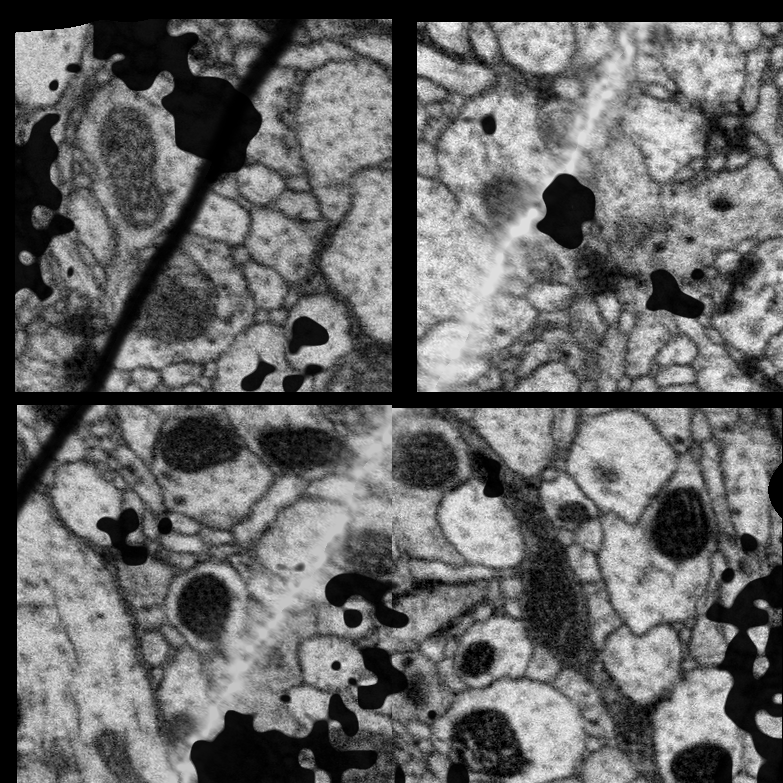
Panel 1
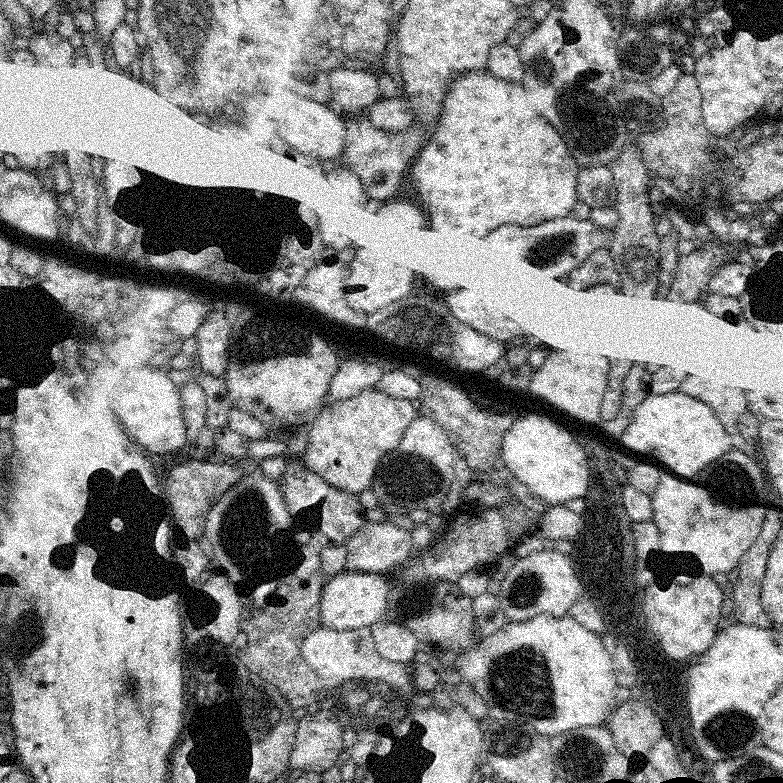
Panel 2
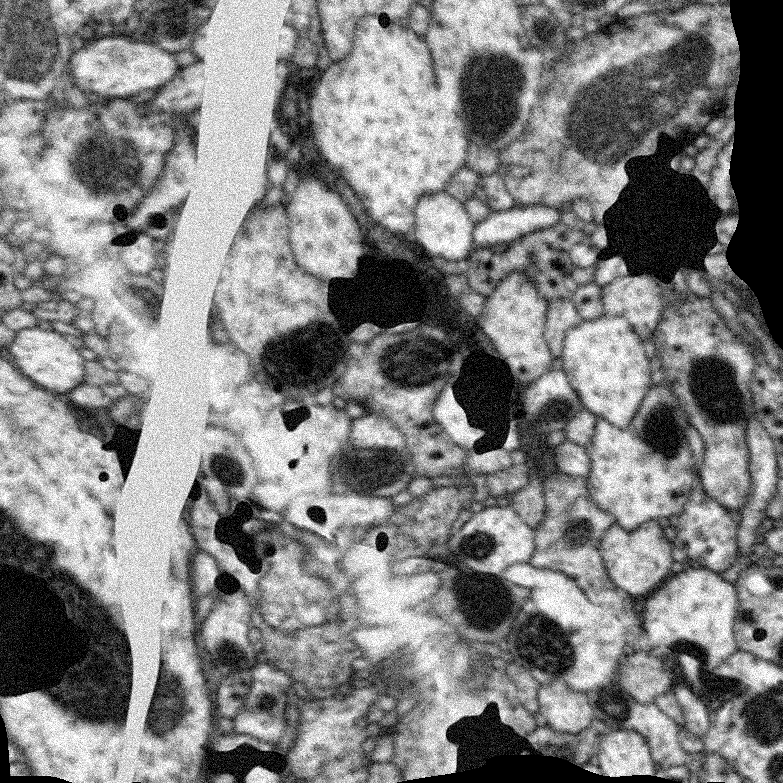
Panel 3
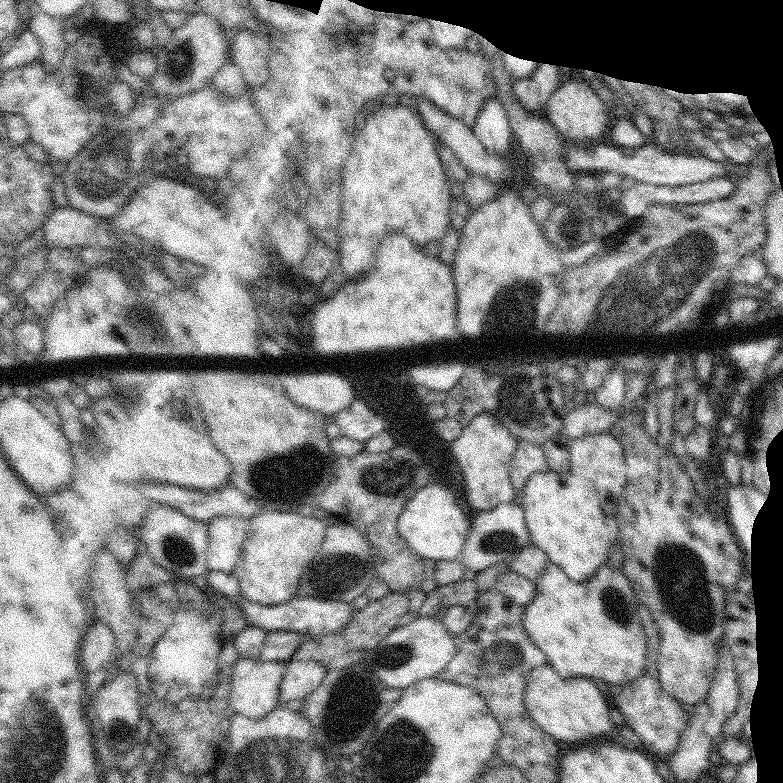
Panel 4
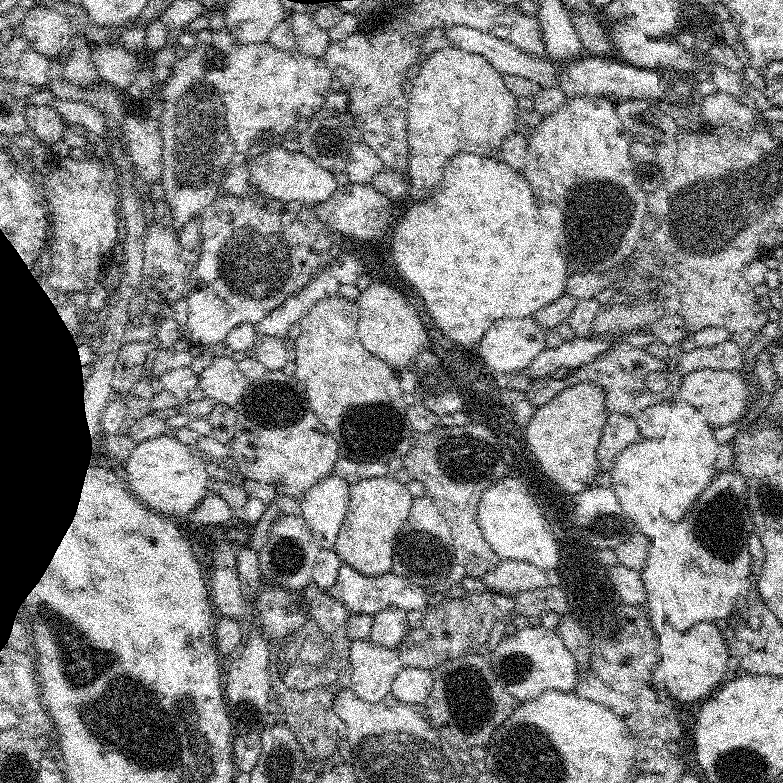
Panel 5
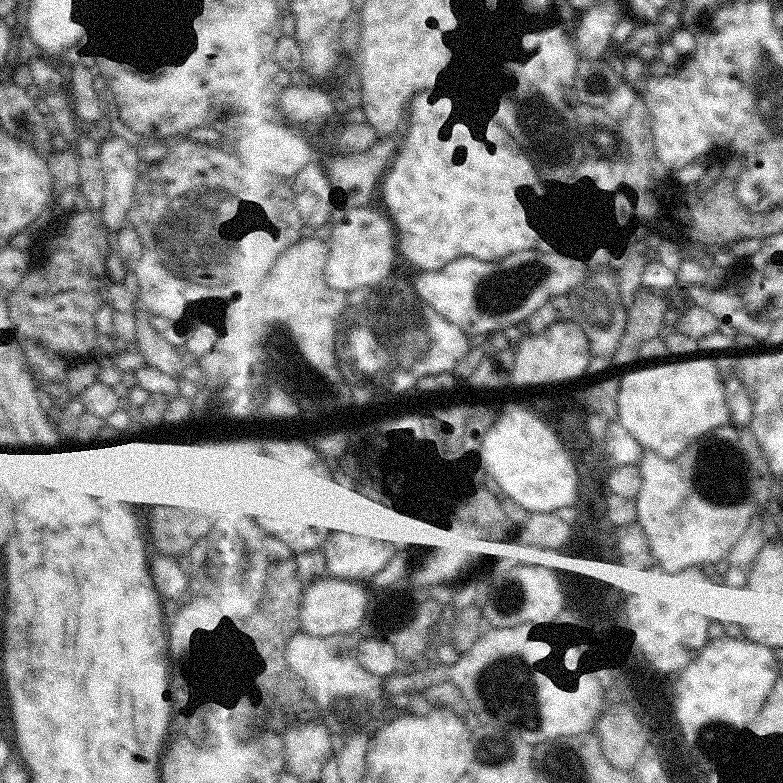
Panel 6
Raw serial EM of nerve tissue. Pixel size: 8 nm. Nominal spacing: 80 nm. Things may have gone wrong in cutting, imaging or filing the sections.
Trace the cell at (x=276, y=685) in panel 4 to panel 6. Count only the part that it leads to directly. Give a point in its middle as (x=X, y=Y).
(x=329, y=606)

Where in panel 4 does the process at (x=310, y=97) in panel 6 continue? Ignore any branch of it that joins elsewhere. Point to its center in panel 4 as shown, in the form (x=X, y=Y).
(x=291, y=239)

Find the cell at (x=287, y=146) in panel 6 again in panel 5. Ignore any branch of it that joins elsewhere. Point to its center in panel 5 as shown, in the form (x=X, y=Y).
(x=287, y=176)

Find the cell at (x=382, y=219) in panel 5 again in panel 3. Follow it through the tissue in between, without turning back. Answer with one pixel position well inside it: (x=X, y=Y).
(x=189, y=88)

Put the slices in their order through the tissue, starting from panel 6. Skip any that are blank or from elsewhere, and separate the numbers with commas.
6, 2, 1, 5, 3, 4

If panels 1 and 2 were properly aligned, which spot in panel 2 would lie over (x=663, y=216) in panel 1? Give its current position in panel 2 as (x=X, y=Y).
(x=721, y=158)

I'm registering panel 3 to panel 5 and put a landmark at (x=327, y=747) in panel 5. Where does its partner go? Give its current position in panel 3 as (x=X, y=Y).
(x=334, y=672)

